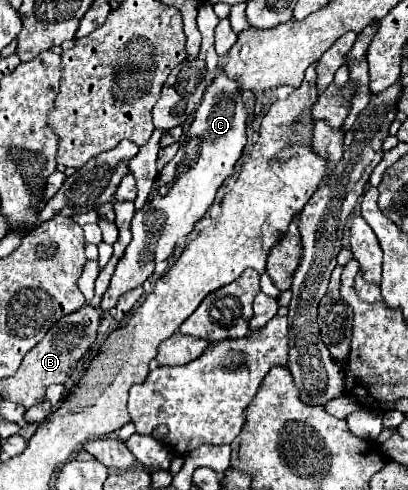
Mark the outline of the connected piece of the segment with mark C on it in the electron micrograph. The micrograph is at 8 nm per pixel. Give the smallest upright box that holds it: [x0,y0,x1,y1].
[101,76,247,310]

